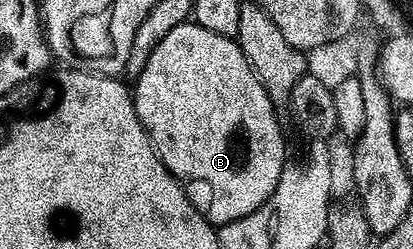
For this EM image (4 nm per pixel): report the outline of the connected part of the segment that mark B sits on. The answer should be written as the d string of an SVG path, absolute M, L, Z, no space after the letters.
M192 22L175 26L175 30L171 30L171 34L167 34L167 38L163 38L159 42L159 46L155 46L155 50L147 58L143 70L135 77L135 87L132 89L132 94L137 117L145 128L145 132L149 135L149 141L153 143L157 157L163 162L163 166L167 166L169 173L181 181L190 202L195 206L195 210L199 210L199 214L203 214L203 218L210 224L220 226L235 222L239 218L247 218L247 214L259 210L259 206L263 206L263 202L267 202L267 198L271 198L275 186L279 186L281 172L287 163L285 136L281 133L280 122L277 121L278 109L274 108L271 98L267 98L267 90L263 90L259 78L247 62L247 58L236 39L223 38L223 34L203 30L203 26Z

